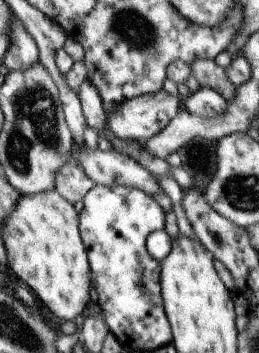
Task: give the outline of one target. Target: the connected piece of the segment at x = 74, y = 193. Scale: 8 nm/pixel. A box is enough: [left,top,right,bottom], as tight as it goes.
[54,161,93,205]

